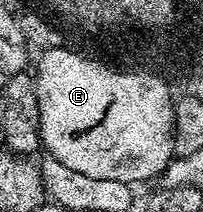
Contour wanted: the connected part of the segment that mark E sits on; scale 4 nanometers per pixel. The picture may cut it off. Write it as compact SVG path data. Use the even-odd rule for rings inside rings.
M51 50L45 51L41 60L41 78L36 82L37 102L39 103L39 128L41 128L41 143L44 152L48 156L75 171L79 175L91 175L91 179L115 179L116 181L149 181L160 178L164 173L169 162L173 160L175 154L173 151L173 111L175 108L174 98L169 98L169 89L166 78L164 77L141 77L135 74L129 74L127 77L117 77L117 73L106 71L106 69L97 69L97 65L89 65L89 61L77 61L70 53L52 53Z

